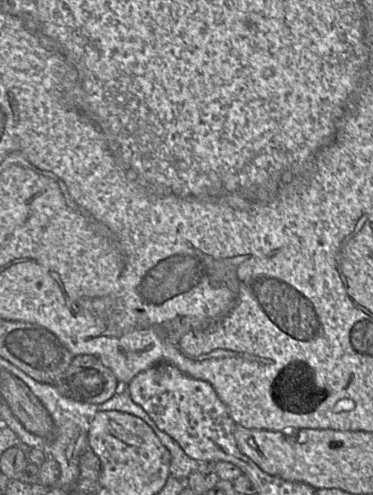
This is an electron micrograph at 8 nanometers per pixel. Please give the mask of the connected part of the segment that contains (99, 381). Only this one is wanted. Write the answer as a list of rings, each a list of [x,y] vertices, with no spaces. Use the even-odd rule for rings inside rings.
[[[93,355],[74,357],[53,385],[66,398],[97,405],[123,388],[113,372]]]

